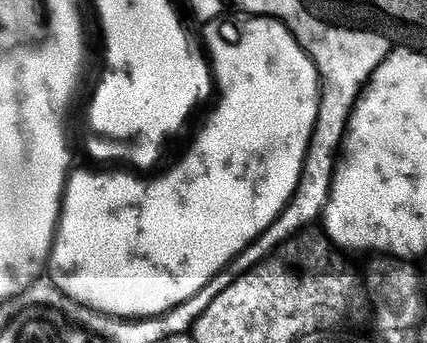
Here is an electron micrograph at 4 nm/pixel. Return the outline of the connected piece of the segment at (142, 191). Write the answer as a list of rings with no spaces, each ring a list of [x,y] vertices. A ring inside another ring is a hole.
[[[268,16],[251,17],[251,26],[239,26],[239,30],[235,30],[235,26],[211,26],[208,31],[208,37],[211,38],[212,49],[215,50],[215,62],[219,62],[219,77],[223,78],[224,94],[227,94],[227,98],[224,98],[223,110],[219,110],[219,114],[215,115],[215,122],[211,122],[211,130],[207,130],[206,133],[203,134],[203,138],[197,140],[197,144],[193,144],[192,147],[188,148],[188,155],[186,157],[186,162],[183,162],[183,166],[180,166],[179,170],[175,170],[175,174],[171,174],[171,178],[161,176],[160,178],[150,178],[147,182],[145,180],[130,182],[129,178],[87,178],[87,174],[79,174],[79,178],[69,178],[67,183],[67,189],[63,200],[63,212],[59,216],[59,229],[55,236],[55,249],[51,251],[50,265],[53,267],[53,270],[55,266],[55,278],[59,281],[60,288],[63,289],[69,297],[76,298],[81,305],[92,306],[93,309],[100,310],[103,314],[116,314],[116,319],[119,320],[155,318],[159,314],[167,314],[173,308],[177,308],[182,302],[189,300],[189,296],[197,296],[197,292],[201,292],[201,288],[205,288],[205,284],[209,284],[221,271],[226,270],[238,254],[243,250],[248,250],[249,247],[280,218],[283,214],[283,209],[289,205],[291,197],[295,195],[295,190],[298,188],[299,181],[303,175],[306,149],[310,144],[308,135],[312,135],[315,132],[315,124],[319,119],[319,96],[321,93],[319,73],[311,69],[311,65],[308,65],[309,55],[299,46],[299,42],[285,25]]]

